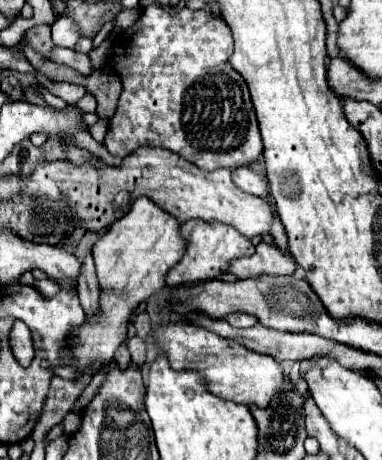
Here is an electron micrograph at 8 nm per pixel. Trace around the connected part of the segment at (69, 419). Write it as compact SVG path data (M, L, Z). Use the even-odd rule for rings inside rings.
M67 412L67 416L65 416L59 424L63 426L63 434L65 434L65 436L73 436L73 434L79 430L79 426L81 426L81 414L77 414L77 412Z

